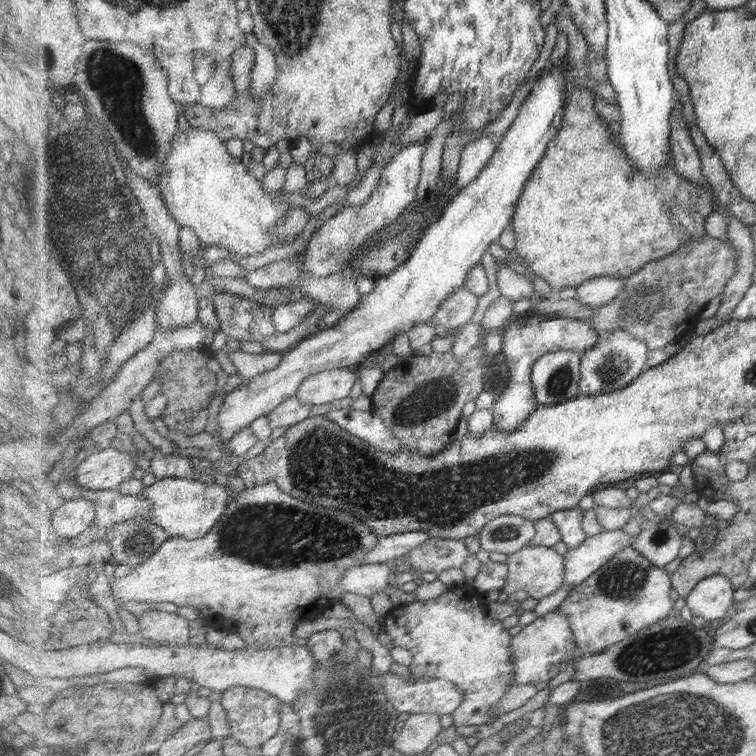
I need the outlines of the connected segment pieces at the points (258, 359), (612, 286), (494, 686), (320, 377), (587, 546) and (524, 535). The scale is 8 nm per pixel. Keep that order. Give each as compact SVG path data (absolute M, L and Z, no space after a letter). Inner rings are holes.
M230 351L229 359L236 367L237 372L246 380L251 380L257 375L273 370L279 366L284 354L280 351L268 351L260 354Z
M603 276L603 278L587 280L585 284L581 284L575 289L576 299L598 309L609 304L616 296L621 295L625 289L625 282L621 278Z
M464 584L447 589L444 594L433 599L414 601L408 605L400 604L400 607L389 612L389 616L383 622L393 645L400 646L412 654L413 661L408 667L411 675L421 679L427 677L427 679L449 680L465 693L464 704L451 715L455 727L481 726L494 721L494 718L489 716L491 706L499 704L514 685L513 636L503 626L503 621L495 620L488 615L484 594L471 584Z
M343 367L321 371L306 378L297 391L305 404L333 404L351 394L351 388L358 381L355 368Z
M622 529L603 531L597 536L588 536L579 548L568 549L565 557L565 584L584 583L594 572L599 571L614 556L632 546L637 536L629 536Z
M503 515L488 522L478 537L484 550L509 556L529 546L535 535L535 521L519 515Z

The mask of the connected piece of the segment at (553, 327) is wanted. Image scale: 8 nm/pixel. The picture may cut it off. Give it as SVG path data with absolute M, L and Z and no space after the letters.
M534 314L510 322L505 326L503 336L503 357L509 366L510 382L493 403L495 426L500 432L513 433L521 430L531 413L538 407L532 368L544 354L560 350L574 350L583 354L596 346L599 340L597 329L589 321L570 319L555 315Z

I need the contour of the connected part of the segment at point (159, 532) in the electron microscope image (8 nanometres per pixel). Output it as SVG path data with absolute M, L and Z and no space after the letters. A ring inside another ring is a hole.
M141 516L103 532L112 546L113 561L130 568L147 562L171 537L162 526Z

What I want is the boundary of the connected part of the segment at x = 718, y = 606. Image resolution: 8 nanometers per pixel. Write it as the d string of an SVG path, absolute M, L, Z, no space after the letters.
M724 574L711 575L697 583L693 592L685 599L695 616L701 616L707 624L715 624L727 615L734 605L736 588Z

